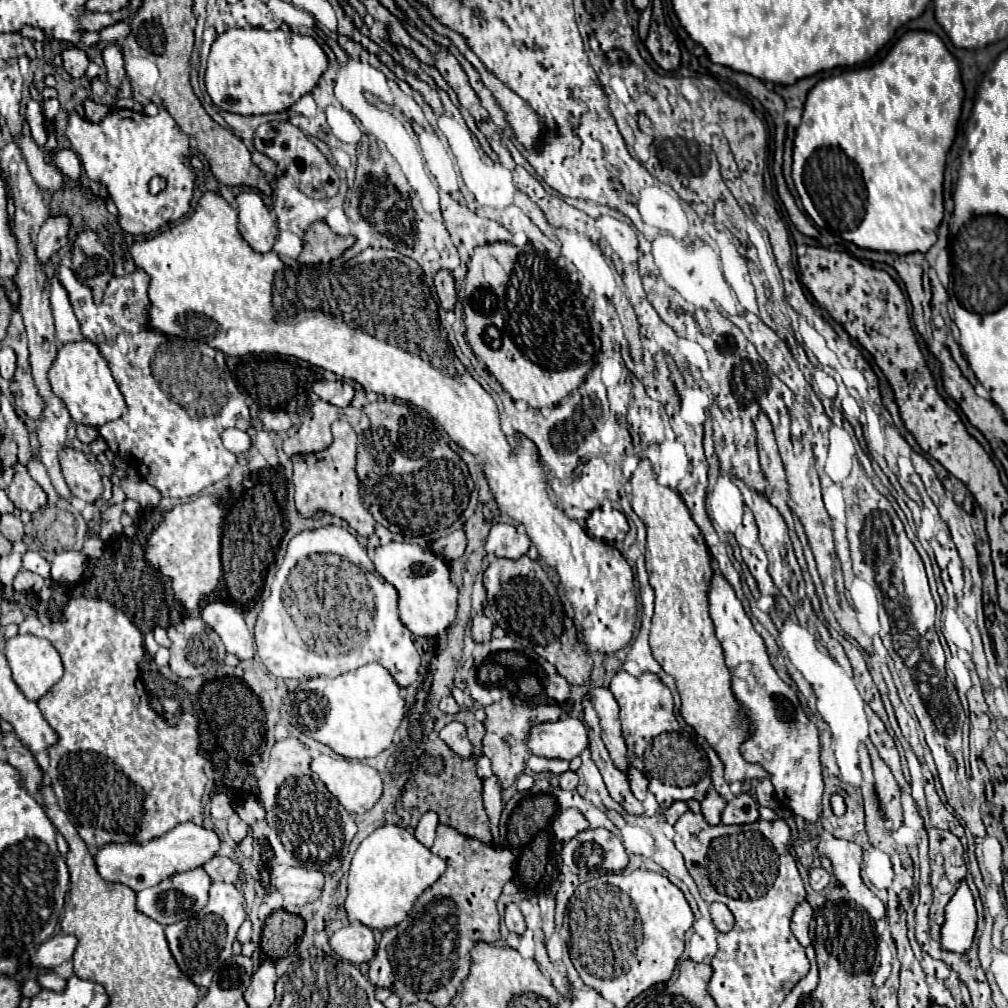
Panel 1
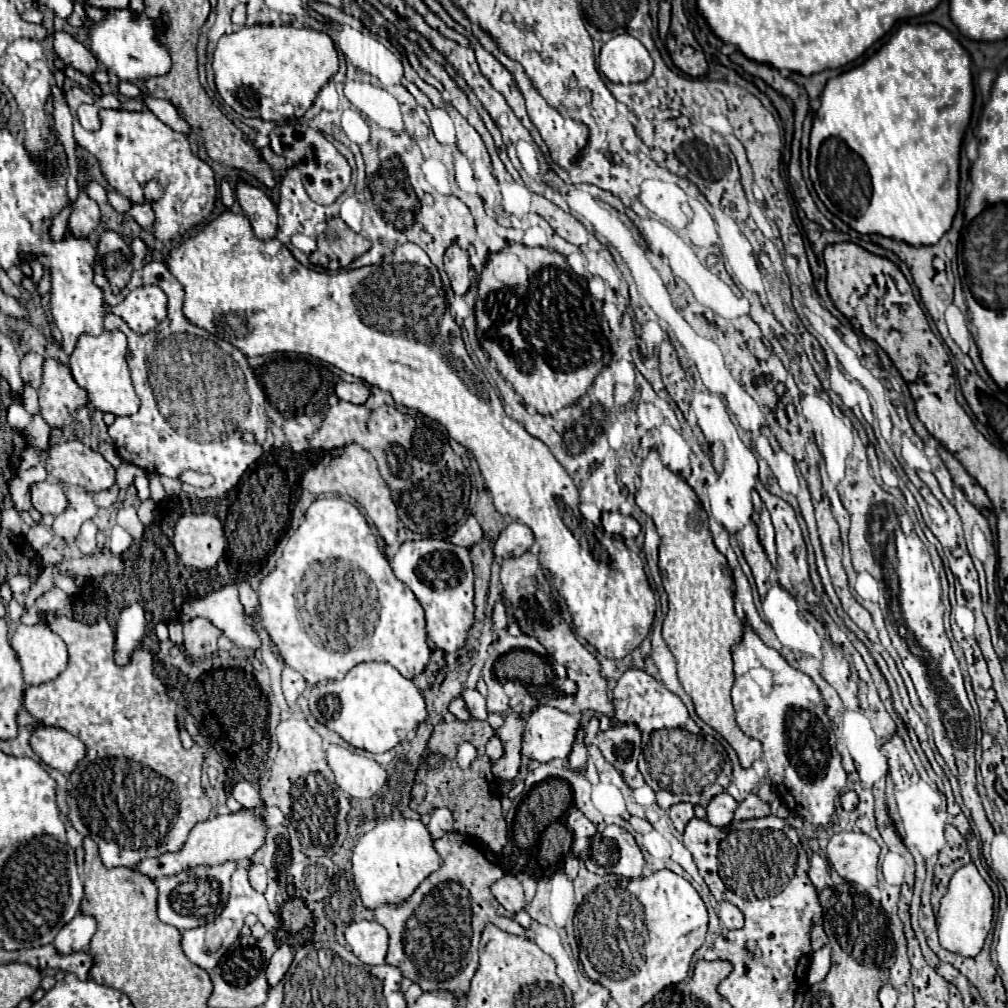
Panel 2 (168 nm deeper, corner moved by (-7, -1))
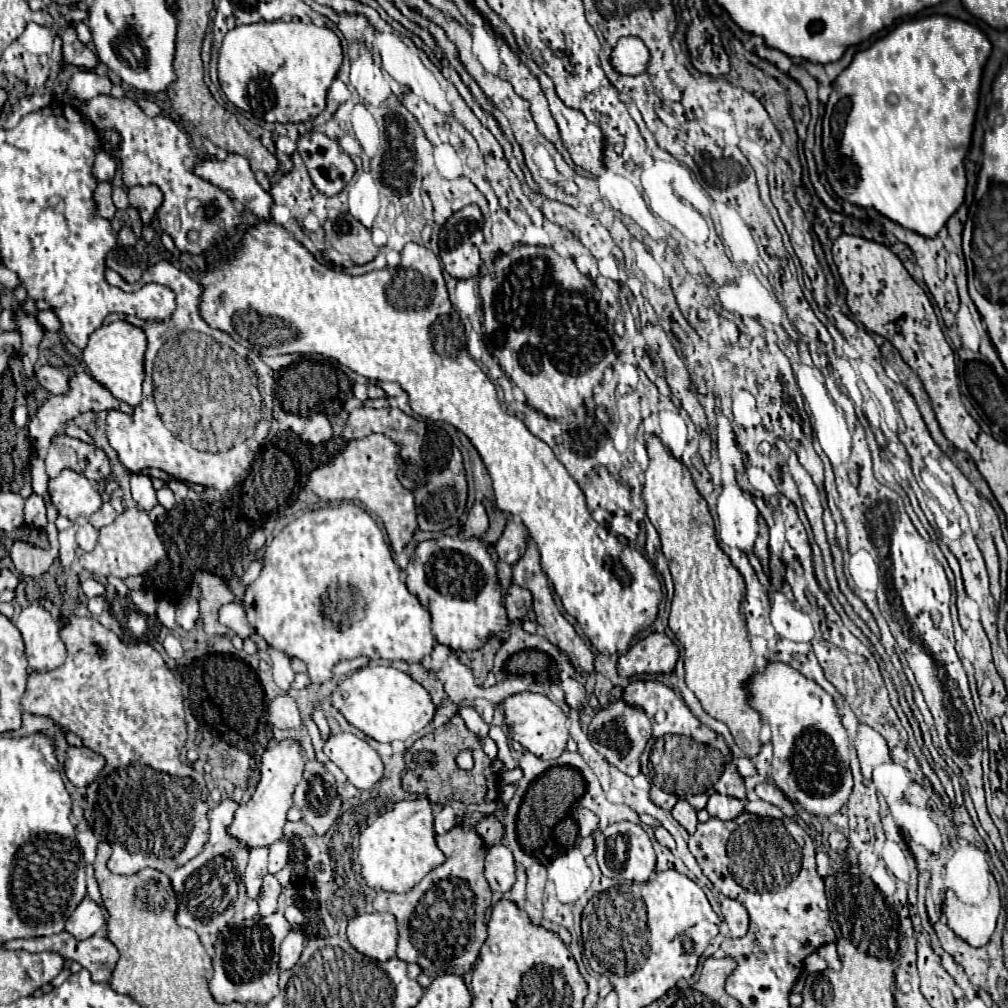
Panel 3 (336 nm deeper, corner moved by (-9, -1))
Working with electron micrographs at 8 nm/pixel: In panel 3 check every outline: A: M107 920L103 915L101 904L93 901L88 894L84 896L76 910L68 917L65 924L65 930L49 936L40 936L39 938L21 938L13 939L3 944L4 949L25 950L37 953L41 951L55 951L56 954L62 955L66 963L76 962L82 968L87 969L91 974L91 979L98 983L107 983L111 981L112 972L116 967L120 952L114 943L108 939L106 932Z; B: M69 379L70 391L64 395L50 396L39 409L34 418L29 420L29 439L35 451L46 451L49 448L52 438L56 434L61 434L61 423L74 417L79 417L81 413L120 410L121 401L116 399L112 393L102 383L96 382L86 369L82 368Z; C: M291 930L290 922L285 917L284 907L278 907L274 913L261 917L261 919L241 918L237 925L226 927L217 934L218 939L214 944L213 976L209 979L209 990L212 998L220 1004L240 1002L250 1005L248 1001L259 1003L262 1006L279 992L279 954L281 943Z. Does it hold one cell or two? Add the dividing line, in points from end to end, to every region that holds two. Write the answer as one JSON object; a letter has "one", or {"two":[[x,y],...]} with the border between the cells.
{"A":{"two":[[65,930],[79,939],[102,932]]},"B":"one","C":"one"}

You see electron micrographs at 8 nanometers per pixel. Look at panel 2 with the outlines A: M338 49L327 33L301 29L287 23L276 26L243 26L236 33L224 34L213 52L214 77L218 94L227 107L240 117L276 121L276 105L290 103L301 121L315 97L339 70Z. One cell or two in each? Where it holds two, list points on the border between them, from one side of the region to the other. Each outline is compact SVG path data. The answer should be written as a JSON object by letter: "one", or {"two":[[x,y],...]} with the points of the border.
{"A":"one"}

